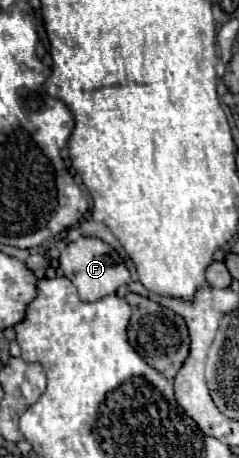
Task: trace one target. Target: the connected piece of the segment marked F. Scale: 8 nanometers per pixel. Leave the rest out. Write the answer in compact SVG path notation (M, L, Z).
M80 236L74 242L68 242L60 252L60 272L72 280L84 302L96 302L108 294L114 294L122 284L130 282L130 270L126 268L126 262L116 258L112 248L100 238Z

